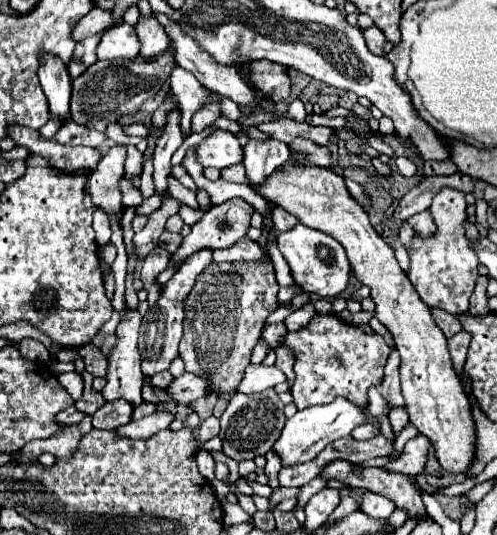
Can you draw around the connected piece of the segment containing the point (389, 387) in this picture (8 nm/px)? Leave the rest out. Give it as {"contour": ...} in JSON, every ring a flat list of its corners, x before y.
{"contour":[[392,348,386,368,384,368,384,380,380,384,382,396,390,402,390,406,404,406,404,398,400,392,400,376,398,376,398,366,400,366,400,358,396,348]]}

